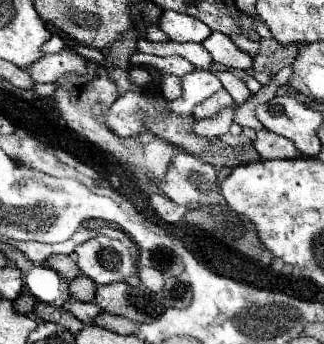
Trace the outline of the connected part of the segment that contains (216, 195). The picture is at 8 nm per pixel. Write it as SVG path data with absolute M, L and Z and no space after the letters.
M176 154L166 172L166 180L158 184L160 190L178 204L212 206L222 202L214 166L190 154Z

